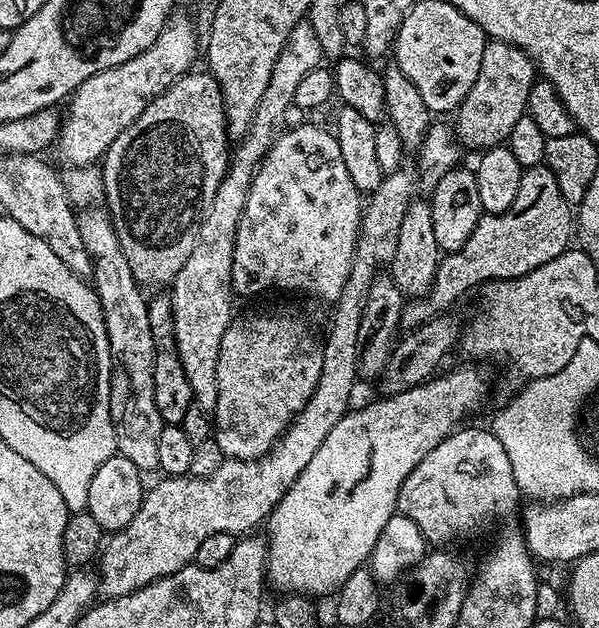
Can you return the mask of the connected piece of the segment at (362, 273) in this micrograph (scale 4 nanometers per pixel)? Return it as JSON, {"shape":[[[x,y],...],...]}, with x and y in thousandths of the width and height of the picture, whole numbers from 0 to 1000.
{"shape":[[[728,194],[713,207],[706,229],[699,232],[699,291],[681,269],[658,272],[641,283],[639,293],[618,309],[606,333],[599,357],[599,382],[593,392],[593,412],[586,433],[576,447],[569,473],[556,486],[559,503],[553,522],[539,540],[539,573],[536,600],[503,658],[472,688],[466,704],[446,725],[432,731],[381,731],[359,753],[339,761],[272,760],[259,777],[239,791],[229,823],[209,836],[209,842],[190,847],[177,860],[164,892],[162,928],[179,954],[194,954],[222,944],[264,922],[282,919],[324,892],[329,874],[342,855],[356,849],[382,849],[399,855],[419,849],[426,839],[452,822],[452,814],[476,791],[476,785],[496,766],[503,747],[516,740],[523,721],[536,715],[549,683],[579,659],[586,642],[586,621],[596,611],[599,594],[599,525],[606,487],[619,452],[634,436],[633,424],[651,420],[663,396],[663,377],[669,371],[669,352],[694,315],[693,303],[701,298],[708,307],[725,304],[730,288],[743,282],[768,258],[768,229],[755,204]]]}

